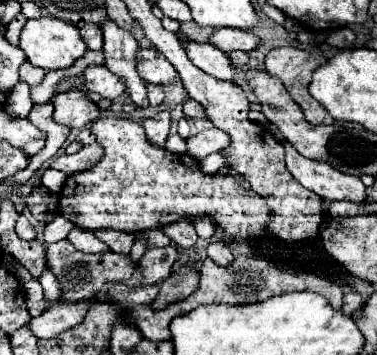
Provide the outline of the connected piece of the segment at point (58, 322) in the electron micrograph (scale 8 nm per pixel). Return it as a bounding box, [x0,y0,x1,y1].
[30,300,96,338]

